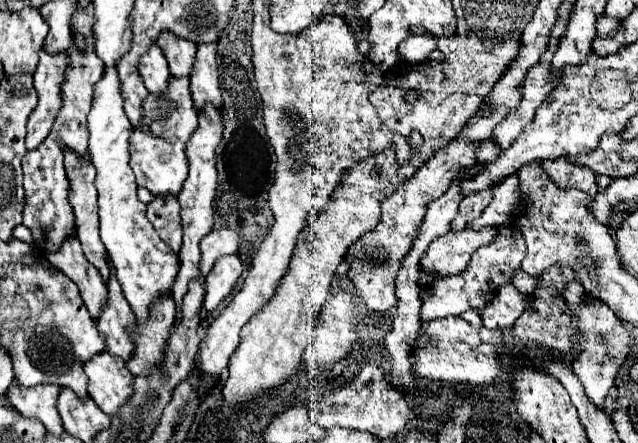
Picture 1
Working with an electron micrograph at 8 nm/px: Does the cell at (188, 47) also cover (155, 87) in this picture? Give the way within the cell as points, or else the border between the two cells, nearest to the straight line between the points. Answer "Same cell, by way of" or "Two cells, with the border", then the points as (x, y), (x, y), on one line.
Two cells, with the border (156, 43), (162, 49), (162, 52), (165, 54), (171, 75)

